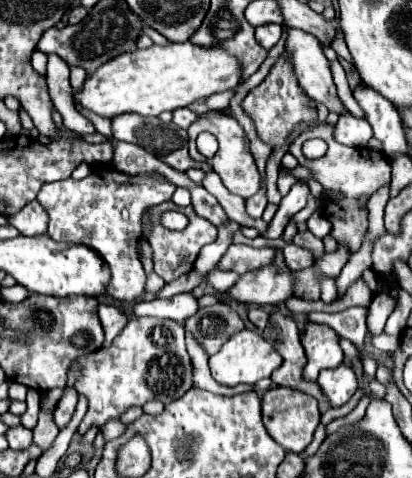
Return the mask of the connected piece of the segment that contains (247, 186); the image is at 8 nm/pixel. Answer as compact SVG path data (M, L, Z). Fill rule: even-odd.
M204 112L198 116L196 122L192 122L192 126L188 128L188 140L190 140L190 156L198 162L208 162L214 172L222 178L222 184L232 192L232 194L238 194L242 196L244 200L250 198L252 194L258 192L260 188L260 172L256 168L256 162L252 158L252 154L248 152L248 148L244 146L244 130L242 126L232 118L232 116L226 116L222 112ZM200 132L210 132L218 138L218 144L220 144L220 152L216 152L216 156L212 158L204 158L198 150L196 150L196 136Z

